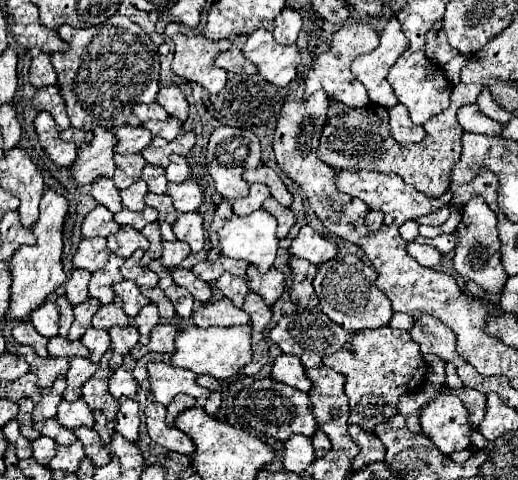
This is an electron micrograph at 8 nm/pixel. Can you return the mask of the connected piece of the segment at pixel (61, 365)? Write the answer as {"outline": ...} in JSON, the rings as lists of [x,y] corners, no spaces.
{"outline":[[[19,346],[17,354],[23,356],[27,360],[27,364],[31,366],[29,370],[33,374],[37,374],[39,388],[49,388],[59,374],[67,374],[67,368],[69,368],[67,358],[41,358],[41,356],[35,356],[35,350],[31,346]]]}

